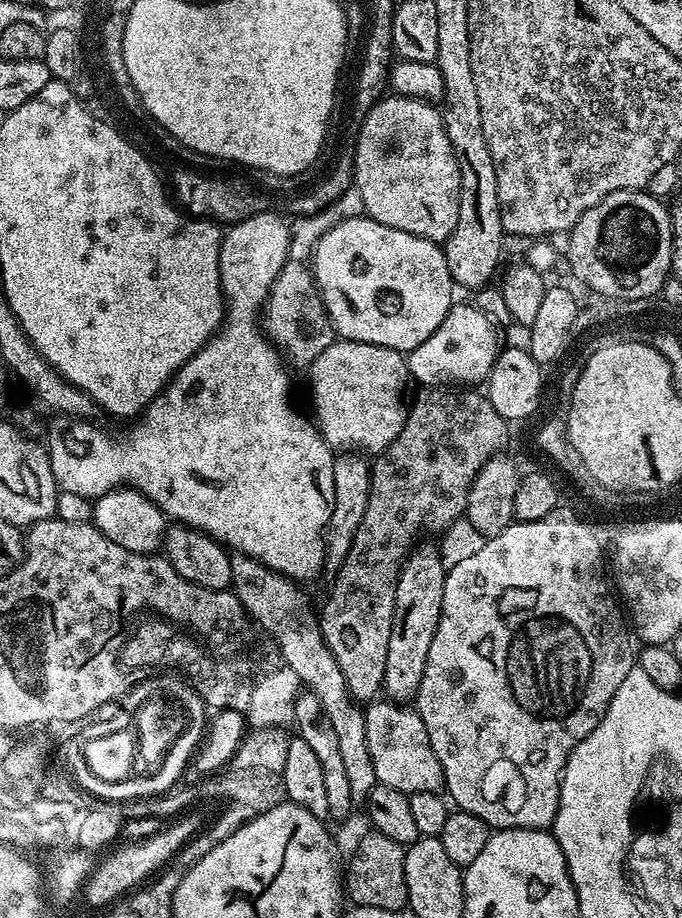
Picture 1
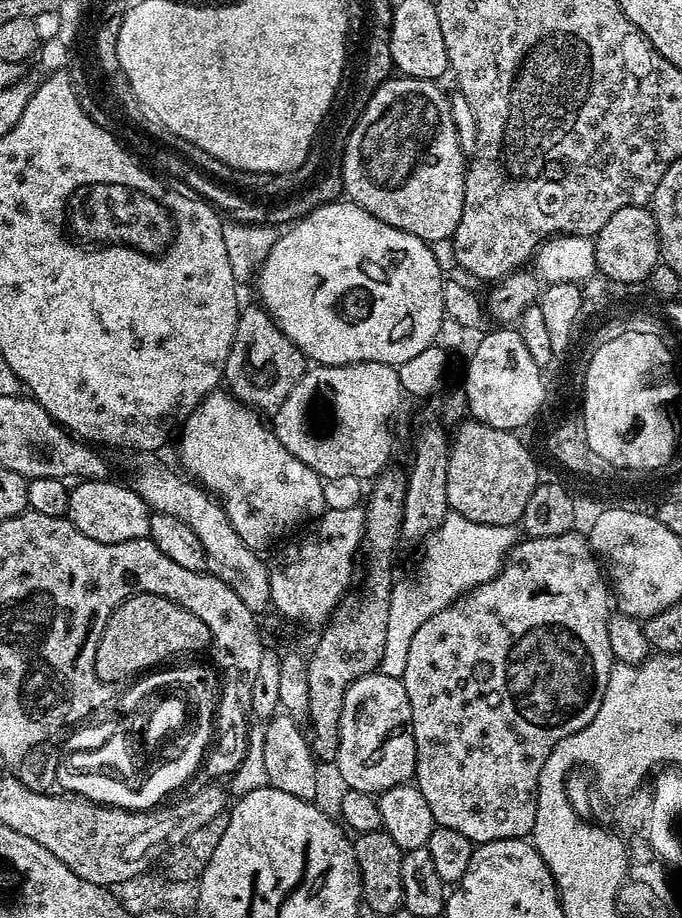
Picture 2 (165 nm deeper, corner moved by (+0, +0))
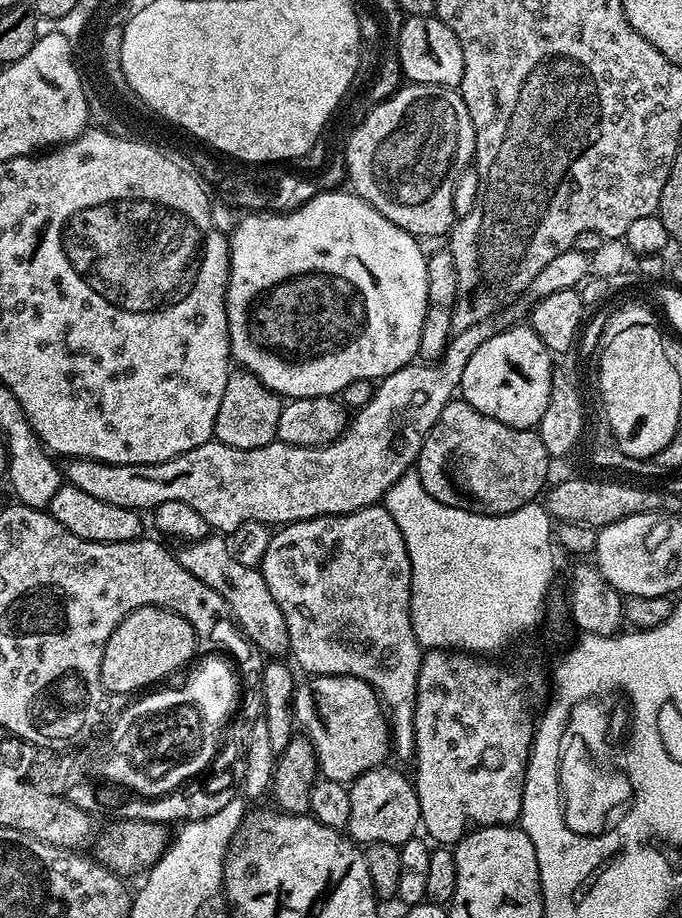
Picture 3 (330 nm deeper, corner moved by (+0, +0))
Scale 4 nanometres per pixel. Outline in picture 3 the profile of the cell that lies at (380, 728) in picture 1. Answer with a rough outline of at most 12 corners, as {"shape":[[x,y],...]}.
{"shape":[[312,676],[292,715],[325,780],[345,786],[390,756],[380,697]]}

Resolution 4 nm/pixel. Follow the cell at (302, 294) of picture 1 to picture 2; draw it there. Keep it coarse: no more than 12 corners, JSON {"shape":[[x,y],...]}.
{"shape":[[263,307],[241,311],[227,391],[275,413],[306,357]]}

